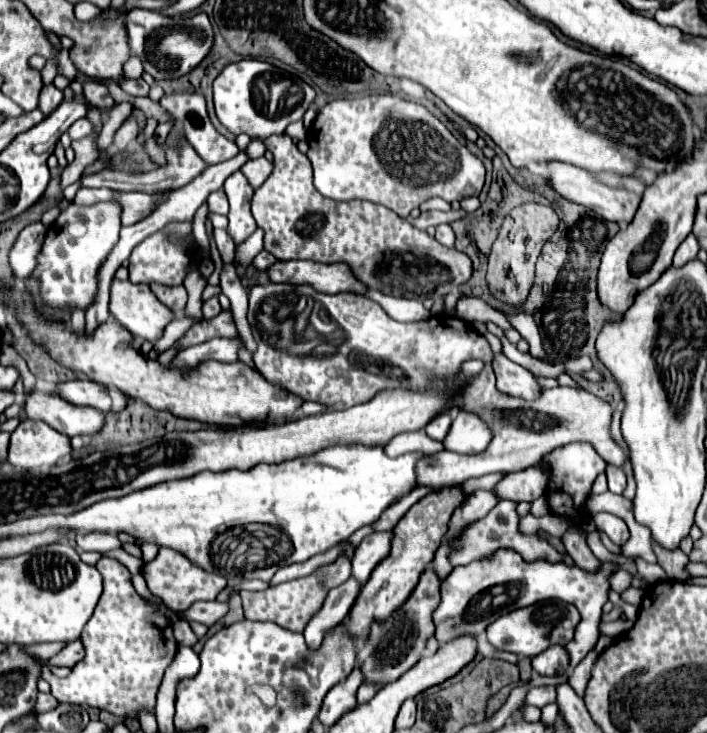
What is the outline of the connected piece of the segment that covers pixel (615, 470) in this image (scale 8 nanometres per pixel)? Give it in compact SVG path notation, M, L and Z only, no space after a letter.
M608 465L606 467L606 475L608 475L610 491L620 495L626 489L626 473L620 467L616 467L616 465Z

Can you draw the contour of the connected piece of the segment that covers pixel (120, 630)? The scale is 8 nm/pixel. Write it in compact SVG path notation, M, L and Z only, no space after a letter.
M102 557L96 569L104 579L104 591L82 631L86 655L72 667L68 677L56 677L48 667L42 669L42 677L50 683L52 695L60 703L86 703L120 717L138 717L142 707L154 711L156 691L178 645L170 621L144 603L132 587L130 571L120 561Z

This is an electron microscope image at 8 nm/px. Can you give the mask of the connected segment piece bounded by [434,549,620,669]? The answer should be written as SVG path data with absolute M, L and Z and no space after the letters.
M498 549L494 557L486 557L482 561L474 561L464 567L454 567L454 571L442 581L442 603L434 611L434 623L436 623L436 639L440 643L452 641L460 635L482 635L486 631L486 625L490 621L498 619L504 613L510 613L514 609L534 605L542 599L562 599L566 603L572 603L578 607L582 621L577 625L574 637L566 651L570 655L570 667L574 669L590 649L594 649L600 633L600 617L602 607L608 601L610 591L610 573L614 569L620 569L616 563L600 563L598 571L590 573L580 569L578 565L566 565L550 563L550 561L524 561L514 549Z

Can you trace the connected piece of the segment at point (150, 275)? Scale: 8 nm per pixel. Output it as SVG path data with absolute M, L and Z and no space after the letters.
M176 223L176 225L168 225L166 229L150 235L148 239L144 239L140 245L134 247L132 255L130 255L130 281L132 283L162 283L162 285L182 285L184 275L186 275L186 265L190 263L190 249L186 247L176 247L172 243L168 243L168 235L176 233L180 237L188 237L192 233L192 225L190 223Z

